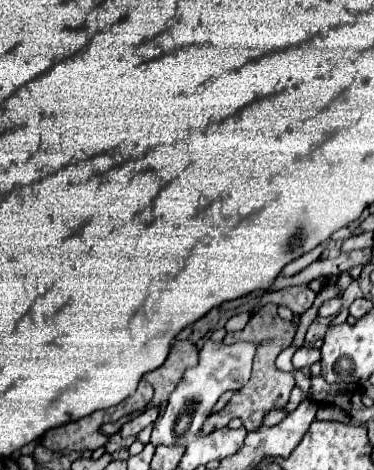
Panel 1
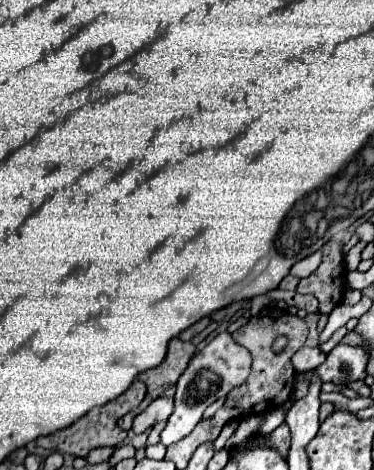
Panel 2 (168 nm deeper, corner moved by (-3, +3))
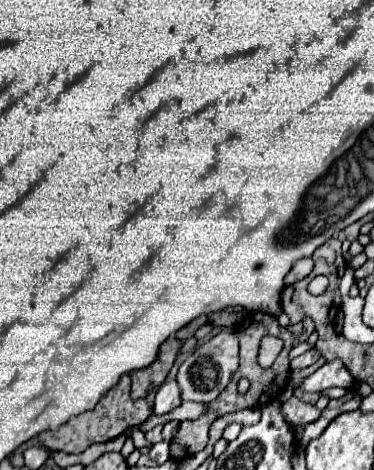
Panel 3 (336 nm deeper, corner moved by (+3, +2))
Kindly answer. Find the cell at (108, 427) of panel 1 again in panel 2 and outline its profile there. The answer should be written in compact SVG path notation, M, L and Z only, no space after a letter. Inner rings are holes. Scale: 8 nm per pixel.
M177 337L169 341L169 351L167 351L165 361L159 367L149 369L149 371L145 371L145 373L139 375L139 379L145 381L145 385L147 385L147 397L143 399L143 402L135 410L135 413L129 412L125 417L119 419L119 427L121 429L129 431L132 427L133 419L139 413L143 412L153 399L157 399L159 395L163 395L171 385L177 383L177 379L185 371L189 359L193 357L193 353L195 353L195 345L191 341L185 343L185 341L177 339Z

